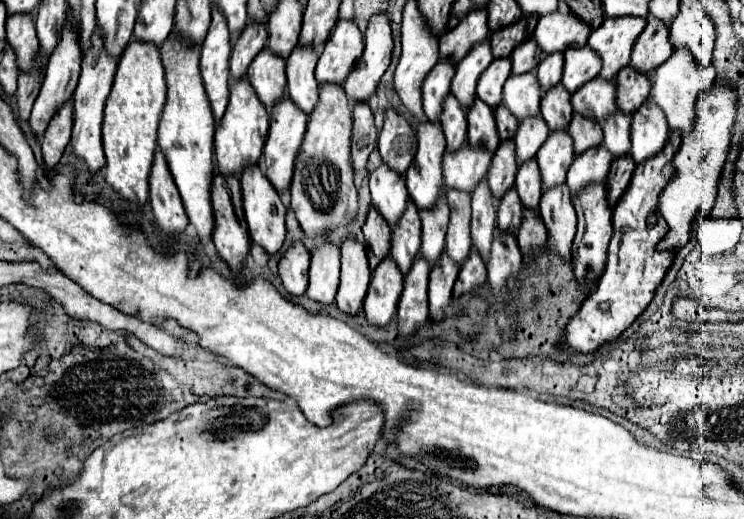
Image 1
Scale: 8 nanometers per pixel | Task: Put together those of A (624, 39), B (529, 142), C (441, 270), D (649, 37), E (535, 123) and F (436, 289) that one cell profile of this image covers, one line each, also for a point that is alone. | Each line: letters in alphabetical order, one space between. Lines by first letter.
A
B E
C F
D

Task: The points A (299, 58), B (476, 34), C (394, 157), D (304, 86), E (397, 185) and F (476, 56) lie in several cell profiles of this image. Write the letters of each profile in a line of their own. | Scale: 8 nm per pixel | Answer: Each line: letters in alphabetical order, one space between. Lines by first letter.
A D
B
C
E
F

